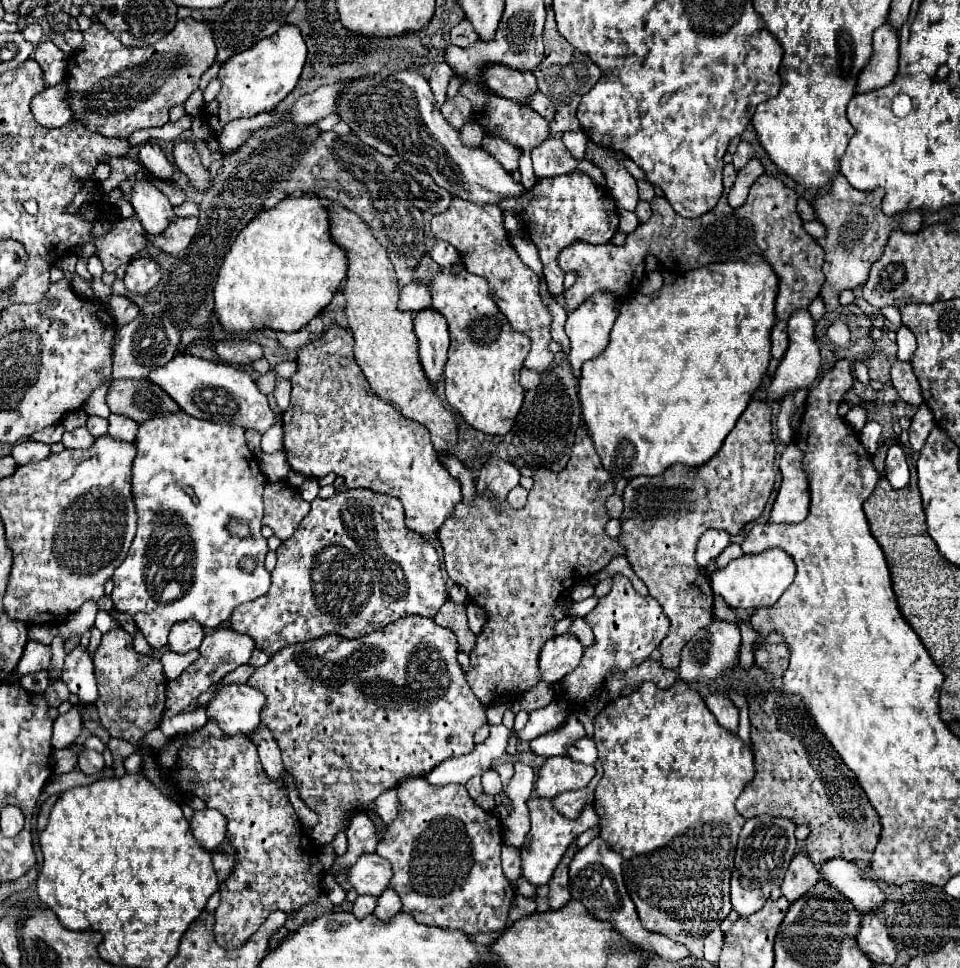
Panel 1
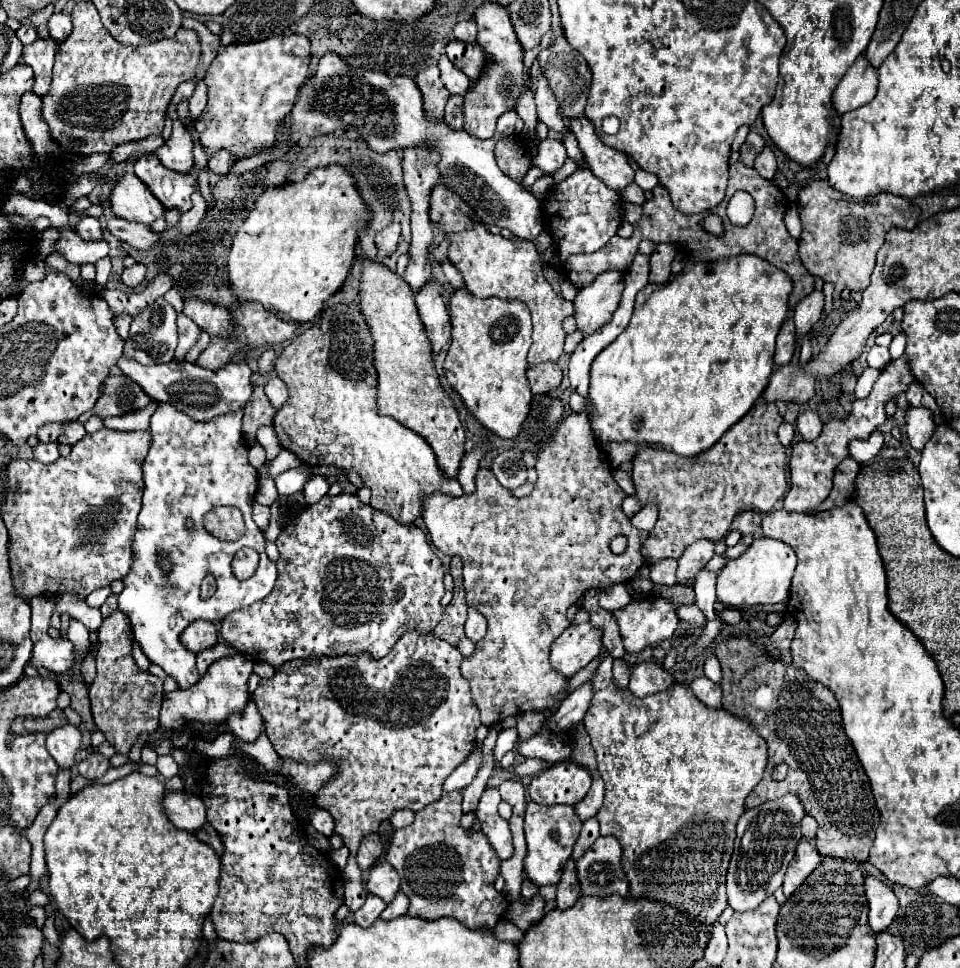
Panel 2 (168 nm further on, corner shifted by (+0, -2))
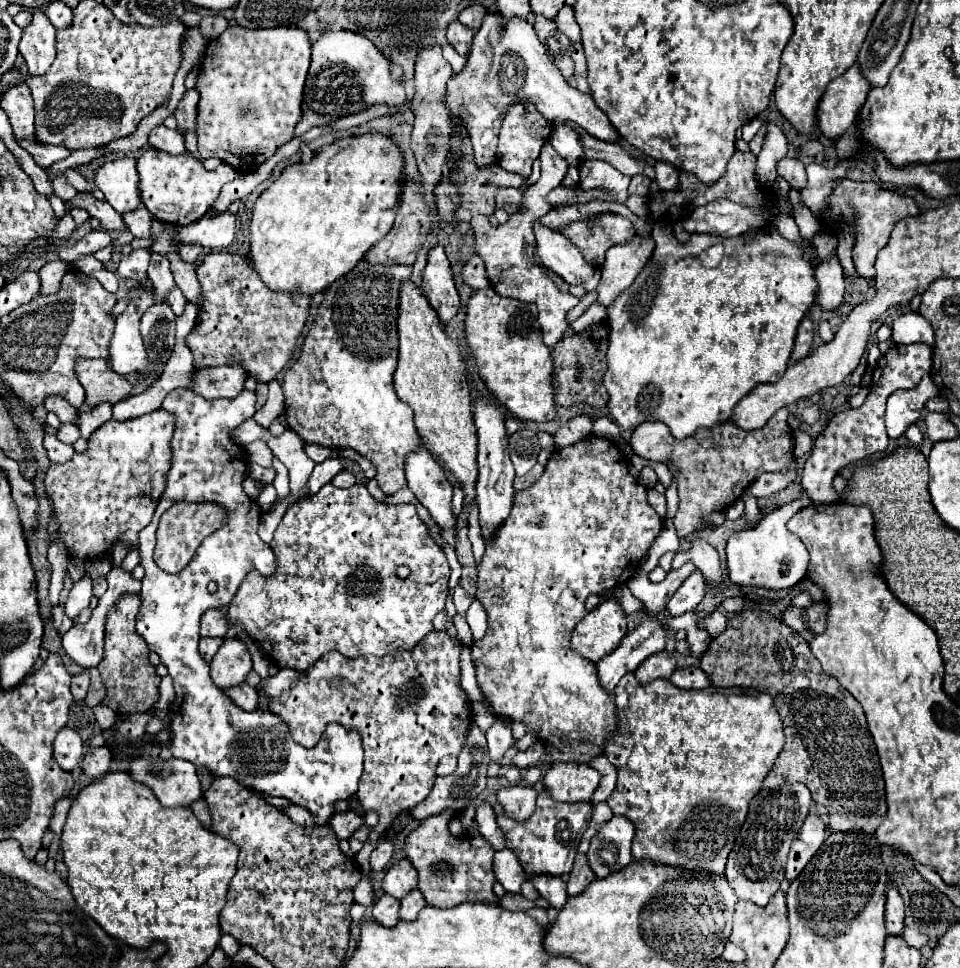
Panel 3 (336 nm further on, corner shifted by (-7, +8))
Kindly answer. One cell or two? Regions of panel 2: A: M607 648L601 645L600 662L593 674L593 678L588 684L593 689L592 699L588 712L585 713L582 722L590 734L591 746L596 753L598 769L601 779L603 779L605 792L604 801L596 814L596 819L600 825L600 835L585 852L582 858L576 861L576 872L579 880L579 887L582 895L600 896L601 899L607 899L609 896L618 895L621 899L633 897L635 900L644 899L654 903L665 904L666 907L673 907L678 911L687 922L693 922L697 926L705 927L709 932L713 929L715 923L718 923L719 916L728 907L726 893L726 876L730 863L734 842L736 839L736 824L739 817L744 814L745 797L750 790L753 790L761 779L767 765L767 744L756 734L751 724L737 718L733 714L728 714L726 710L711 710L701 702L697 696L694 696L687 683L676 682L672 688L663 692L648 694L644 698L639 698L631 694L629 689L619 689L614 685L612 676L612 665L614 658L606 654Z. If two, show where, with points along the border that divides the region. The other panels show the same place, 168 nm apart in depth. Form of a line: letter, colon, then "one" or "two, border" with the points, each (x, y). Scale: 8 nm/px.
A: two, border (600, 835), (610, 834), (620, 845), (619, 863), (621, 871), (628, 882), (629, 895)

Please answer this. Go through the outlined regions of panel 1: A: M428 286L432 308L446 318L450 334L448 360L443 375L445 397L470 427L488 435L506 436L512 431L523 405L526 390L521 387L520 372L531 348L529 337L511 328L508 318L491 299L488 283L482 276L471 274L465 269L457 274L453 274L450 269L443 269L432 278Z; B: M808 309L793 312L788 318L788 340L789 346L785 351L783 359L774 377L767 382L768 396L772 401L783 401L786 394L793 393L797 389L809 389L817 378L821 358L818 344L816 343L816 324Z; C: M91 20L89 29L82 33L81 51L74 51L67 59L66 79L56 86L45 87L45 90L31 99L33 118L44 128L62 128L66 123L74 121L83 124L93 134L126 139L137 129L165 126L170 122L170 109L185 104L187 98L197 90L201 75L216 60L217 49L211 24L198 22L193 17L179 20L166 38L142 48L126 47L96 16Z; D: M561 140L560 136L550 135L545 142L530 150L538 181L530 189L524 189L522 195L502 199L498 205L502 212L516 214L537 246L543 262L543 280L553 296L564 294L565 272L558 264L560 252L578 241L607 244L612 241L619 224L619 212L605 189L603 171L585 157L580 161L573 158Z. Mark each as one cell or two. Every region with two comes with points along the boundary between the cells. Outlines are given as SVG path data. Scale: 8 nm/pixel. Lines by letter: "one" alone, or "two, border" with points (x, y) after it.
A: one
B: one
C: two, border (65, 80), (65, 91), (68, 94), (68, 104), (72, 120)
D: two, border (538, 179), (541, 177), (561, 176), (579, 169), (604, 188)

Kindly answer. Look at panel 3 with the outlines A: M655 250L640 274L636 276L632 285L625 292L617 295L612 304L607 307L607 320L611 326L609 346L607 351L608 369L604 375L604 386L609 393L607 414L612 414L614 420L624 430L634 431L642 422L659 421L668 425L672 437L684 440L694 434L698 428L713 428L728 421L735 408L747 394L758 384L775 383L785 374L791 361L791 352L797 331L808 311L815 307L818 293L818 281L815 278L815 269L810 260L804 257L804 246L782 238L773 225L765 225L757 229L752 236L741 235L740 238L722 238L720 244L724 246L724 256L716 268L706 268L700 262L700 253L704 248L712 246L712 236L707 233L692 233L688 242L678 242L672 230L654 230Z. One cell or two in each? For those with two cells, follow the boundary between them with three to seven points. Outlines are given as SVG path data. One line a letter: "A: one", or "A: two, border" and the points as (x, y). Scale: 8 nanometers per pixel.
A: one

